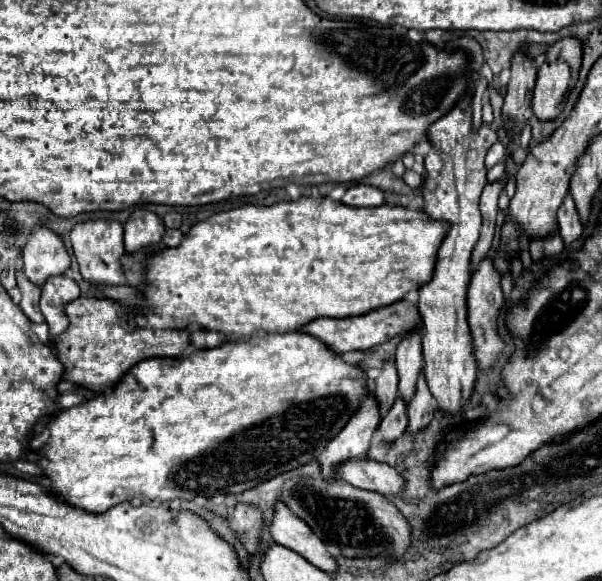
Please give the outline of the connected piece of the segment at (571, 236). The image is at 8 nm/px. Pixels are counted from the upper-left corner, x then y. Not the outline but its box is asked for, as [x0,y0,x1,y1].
[557,193,583,245]

